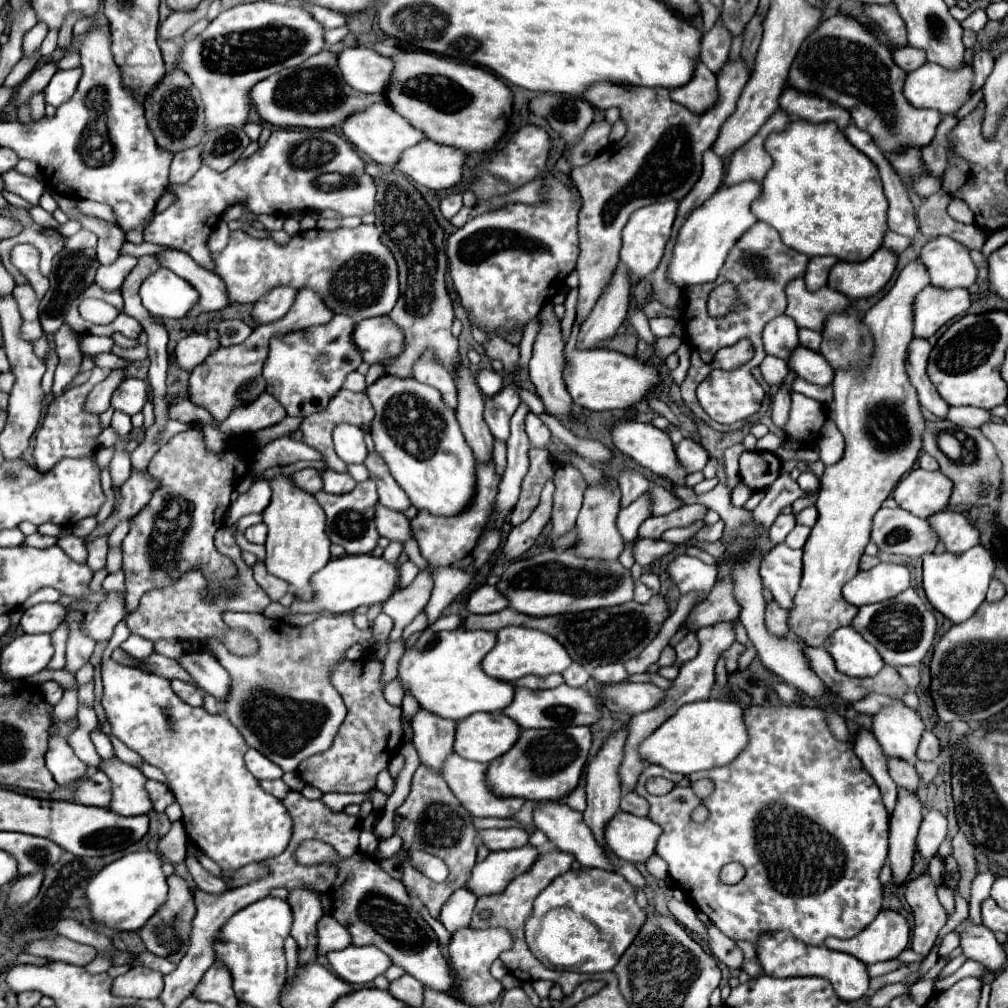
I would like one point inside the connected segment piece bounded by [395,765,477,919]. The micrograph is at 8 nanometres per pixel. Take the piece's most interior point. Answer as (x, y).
(431, 819)

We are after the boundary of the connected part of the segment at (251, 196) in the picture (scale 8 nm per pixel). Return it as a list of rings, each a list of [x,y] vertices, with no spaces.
[[[277,129],[265,147],[245,161],[237,161],[223,173],[201,167],[185,185],[171,185],[177,203],[157,213],[145,231],[145,241],[169,245],[189,253],[197,265],[213,271],[211,253],[205,247],[205,223],[215,227],[219,215],[233,201],[243,203],[261,215],[291,215],[293,211],[331,209],[341,217],[363,217],[375,211],[375,181],[365,173],[365,161],[357,151],[333,131]]]

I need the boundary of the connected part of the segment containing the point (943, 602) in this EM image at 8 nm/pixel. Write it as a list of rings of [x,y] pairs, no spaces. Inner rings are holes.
[[[983,545],[971,547],[961,555],[945,553],[927,553],[923,557],[923,587],[927,593],[929,603],[941,611],[953,623],[961,623],[977,611],[977,607],[985,601],[985,593],[989,581],[995,571],[995,559]]]

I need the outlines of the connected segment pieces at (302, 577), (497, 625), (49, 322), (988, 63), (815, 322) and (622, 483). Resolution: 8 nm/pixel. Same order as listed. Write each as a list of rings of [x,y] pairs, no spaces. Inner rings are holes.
[[[279,475],[269,481],[271,481],[273,497],[271,497],[269,507],[263,513],[263,523],[269,527],[269,535],[265,543],[267,571],[287,581],[297,601],[313,599],[311,575],[321,571],[329,561],[331,543],[329,543],[329,537],[325,535],[325,513],[315,501],[315,497],[293,487],[289,477]]]
[[[653,595],[649,603],[639,605],[629,601],[625,605],[601,609],[601,611],[585,611],[579,615],[557,615],[557,617],[541,617],[533,619],[527,615],[519,615],[513,609],[503,609],[491,615],[467,615],[463,621],[463,629],[483,629],[483,631],[499,631],[507,625],[519,625],[537,629],[553,635],[571,655],[573,661],[581,663],[585,669],[595,669],[607,663],[625,663],[627,659],[637,657],[659,633],[663,621],[669,617],[669,605],[661,595]]]
[[[93,247],[91,249],[79,249],[79,251],[61,249],[53,257],[53,271],[49,275],[51,289],[45,293],[45,297],[41,299],[41,305],[39,305],[39,319],[41,319],[41,327],[45,333],[55,333],[63,325],[71,301],[75,297],[79,297],[83,293],[83,289],[95,281],[97,269],[99,269],[99,261],[97,261]]]
[[[981,47],[975,55],[973,55],[973,67],[975,67],[975,81],[973,81],[973,91],[977,91],[979,87],[983,87],[987,75],[993,69],[993,53],[991,47]]]
[[[803,279],[791,281],[785,293],[787,293],[785,315],[789,315],[797,323],[797,327],[813,329],[819,333],[823,331],[825,321],[831,313],[845,311],[845,307],[849,305],[849,299],[843,293],[829,289],[827,285],[815,293],[807,291]]]
[[[623,471],[619,475],[619,489],[621,489],[621,507],[627,507],[649,489],[649,481],[635,471]]]

